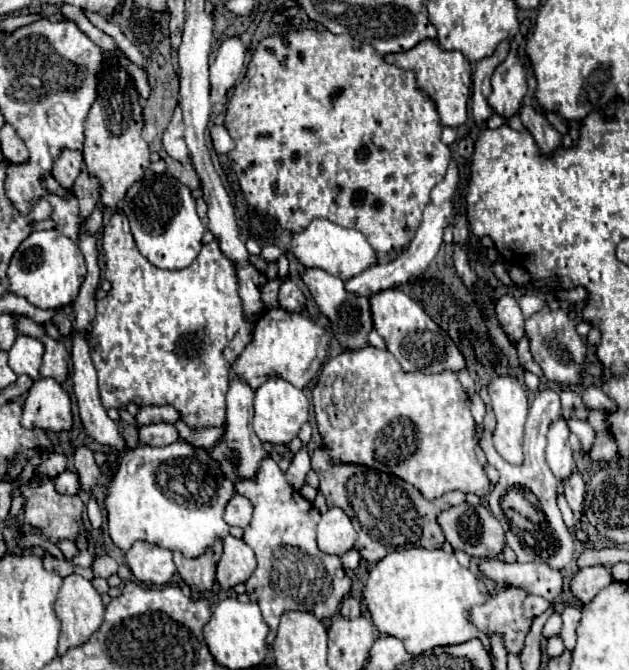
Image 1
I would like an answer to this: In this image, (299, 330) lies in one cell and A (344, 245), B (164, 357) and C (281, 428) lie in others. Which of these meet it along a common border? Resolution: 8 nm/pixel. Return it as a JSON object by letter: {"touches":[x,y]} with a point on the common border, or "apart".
{"A":"apart","B":{"touches":[242,351]},"C":{"touches":[281,377]}}

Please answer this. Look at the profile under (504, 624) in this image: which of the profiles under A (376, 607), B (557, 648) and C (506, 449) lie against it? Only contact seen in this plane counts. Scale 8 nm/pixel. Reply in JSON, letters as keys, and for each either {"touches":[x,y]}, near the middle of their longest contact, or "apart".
{"A":{"touches":[471,617]},"B":"apart","C":"apart"}

